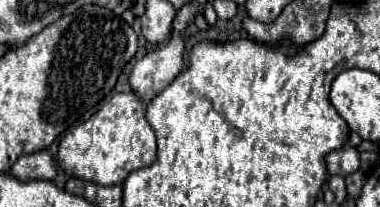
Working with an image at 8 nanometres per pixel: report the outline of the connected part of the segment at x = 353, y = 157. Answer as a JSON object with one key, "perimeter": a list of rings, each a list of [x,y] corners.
{"perimeter":[[[344,145],[344,147],[328,153],[324,157],[324,161],[326,161],[330,175],[336,175],[336,173],[338,175],[350,175],[350,173],[358,171],[358,167],[360,167],[360,155],[350,145]]]}

